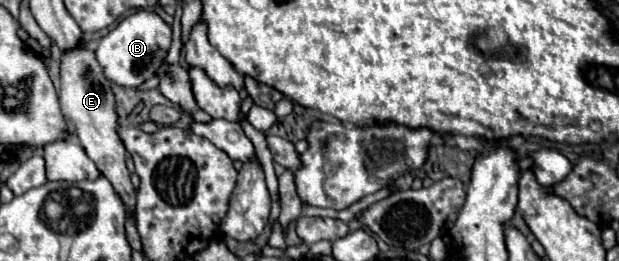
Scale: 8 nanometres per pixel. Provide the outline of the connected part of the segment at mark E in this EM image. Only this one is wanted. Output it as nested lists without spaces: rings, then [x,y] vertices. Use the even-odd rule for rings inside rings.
[[[78,48],[78,50],[62,54],[60,76],[62,76],[62,88],[60,88],[62,114],[74,124],[76,136],[80,144],[84,146],[86,154],[94,160],[102,176],[110,180],[116,194],[122,198],[126,206],[126,218],[136,220],[136,190],[130,182],[130,172],[124,162],[126,150],[116,134],[118,122],[116,122],[116,110],[114,110],[114,94],[112,94],[110,82],[102,74],[100,64],[96,62],[94,52],[88,48]]]

